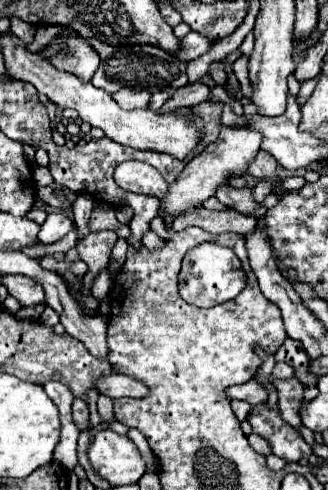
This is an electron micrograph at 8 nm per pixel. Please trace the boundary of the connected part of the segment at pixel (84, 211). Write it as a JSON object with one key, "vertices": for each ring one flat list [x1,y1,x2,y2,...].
{"vertices":[[79,195,75,205,73,205,73,215,75,215,75,225,79,225,79,239,89,235,89,219,93,211,93,199,89,195]]}

